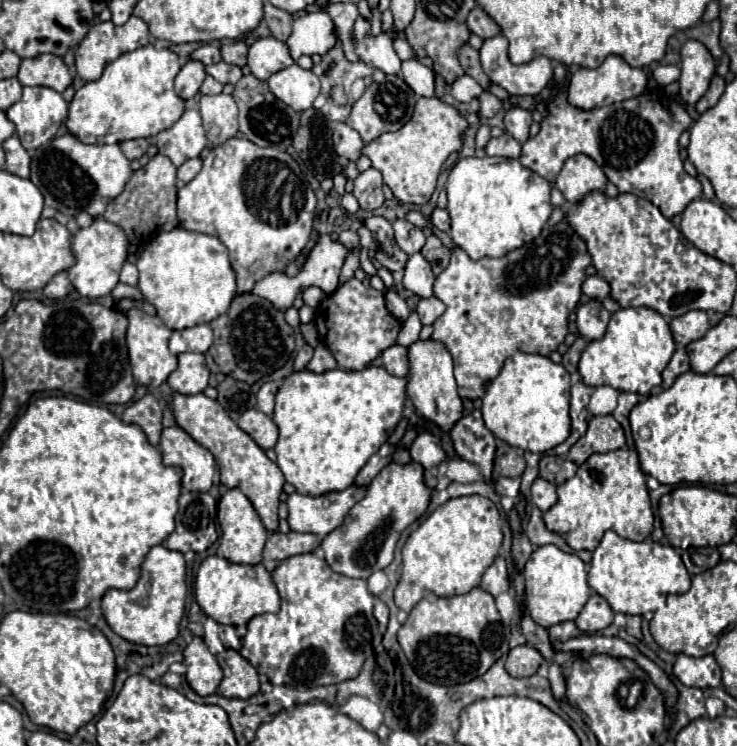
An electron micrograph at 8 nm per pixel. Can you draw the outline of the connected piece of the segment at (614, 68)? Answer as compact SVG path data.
M609 55L603 65L597 69L577 69L571 77L571 87L569 87L569 103L579 107L579 109L593 109L593 107L605 107L609 103L619 103L625 99L633 99L641 95L647 87L647 73L643 69L629 67L623 57L619 55Z

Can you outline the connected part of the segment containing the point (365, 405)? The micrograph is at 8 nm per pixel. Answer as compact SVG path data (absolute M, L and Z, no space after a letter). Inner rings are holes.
M367 367L363 371L333 369L321 375L303 369L287 377L277 391L273 413L273 421L279 427L279 441L275 445L277 465L283 471L285 481L291 483L301 495L325 495L353 485L359 469L373 453L379 451L403 419L405 387L407 377L395 377L383 367Z

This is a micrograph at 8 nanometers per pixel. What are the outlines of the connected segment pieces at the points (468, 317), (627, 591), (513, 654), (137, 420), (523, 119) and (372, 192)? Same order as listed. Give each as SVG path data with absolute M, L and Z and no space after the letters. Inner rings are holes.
M430 216L425 217L428 221L427 227L429 227L442 242L448 239L448 247L453 251L451 261L449 261L449 267L447 267L441 275L437 275L435 285L433 285L433 295L435 295L437 299L441 299L441 301L447 305L447 309L445 309L445 313L437 319L437 323L433 323L433 329L435 329L435 331L433 331L433 337L431 337L431 339L443 341L443 345L449 349L449 353L451 353L454 361L454 375L457 381L459 395L461 395L463 399L477 399L477 397L483 397L483 395L485 395L487 383L497 377L499 369L503 367L503 361L505 361L509 355L513 355L515 349L521 347L525 353L539 353L539 355L543 355L543 357L549 357L549 355L551 355L553 351L557 351L557 347L565 341L565 337L567 337L567 333L569 333L569 329L567 329L567 325L569 325L569 315L571 315L571 311L577 307L577 303L579 303L579 299L581 299L581 285L583 285L583 281L587 279L587 273L585 273L585 271L587 271L587 267L591 265L589 251L587 251L587 247L585 247L585 241L583 241L583 239L573 231L573 227L569 227L569 223L563 219L563 221L559 221L557 225L547 225L547 227L541 231L541 235L539 235L533 243L527 243L527 245L523 245L523 247L519 247L519 249L515 249L515 251L511 251L511 253L507 253L507 255L503 255L503 257L499 257L499 259L485 257L485 259L473 261L473 259L469 259L469 255L467 255L463 249L455 247L453 242L447 237L447 233L433 227L430 222Z
M607 531L599 547L593 551L593 559L589 565L589 585L607 599L613 611L643 615L647 611L663 609L667 595L689 591L691 577L671 545L645 541L635 543L629 539L621 539L613 531Z
M519 645L509 651L505 661L505 669L513 677L531 677L537 673L539 665L543 663L543 655L533 645Z
M145 395L123 411L123 421L139 425L143 429L143 433L147 435L149 443L159 445L159 437L163 431L161 415L163 415L163 409L161 409L159 401L153 395Z
M513 107L505 113L505 131L515 137L519 143L525 143L529 137L529 125L531 125L531 113L521 109L521 107Z
M367 169L363 173L359 173L359 177L353 181L355 189L353 195L359 201L359 207L363 211L373 211L377 207L381 207L385 203L383 197L383 177L377 169Z

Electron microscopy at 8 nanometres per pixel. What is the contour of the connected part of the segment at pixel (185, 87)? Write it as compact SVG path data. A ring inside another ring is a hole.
M189 59L181 71L177 73L175 77L175 91L179 97L183 99L193 99L197 93L199 93L199 87L201 83L205 81L207 73L205 73L205 65L203 63L197 63L195 59Z

